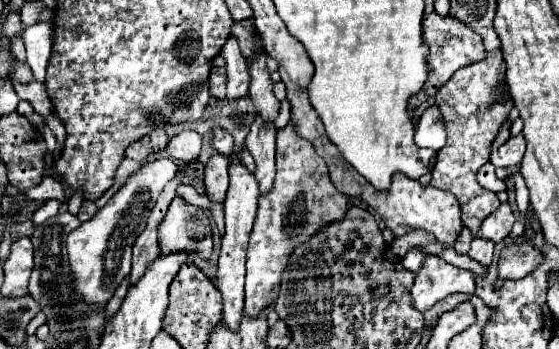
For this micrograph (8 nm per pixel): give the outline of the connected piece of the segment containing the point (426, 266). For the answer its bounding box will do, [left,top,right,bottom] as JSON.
[410,257,474,313]

